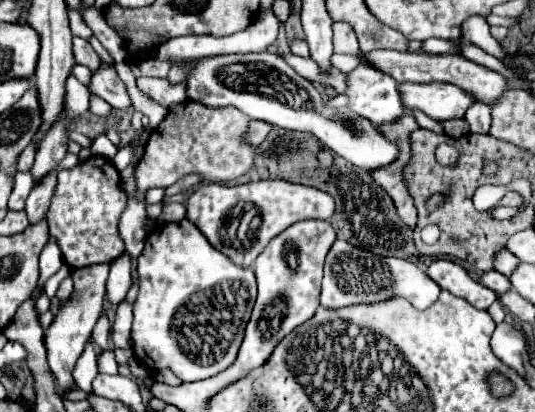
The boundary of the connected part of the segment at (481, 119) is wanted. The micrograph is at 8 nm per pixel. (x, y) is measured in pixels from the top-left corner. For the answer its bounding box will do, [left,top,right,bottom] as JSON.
[465,102,491,134]

